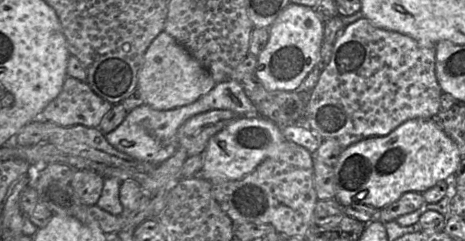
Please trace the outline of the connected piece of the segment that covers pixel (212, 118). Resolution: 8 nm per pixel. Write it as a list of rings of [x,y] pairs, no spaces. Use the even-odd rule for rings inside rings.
[[[211,110],[195,115],[178,129],[178,147],[184,148],[188,157],[201,155],[209,140],[237,118],[238,115],[229,110]]]

